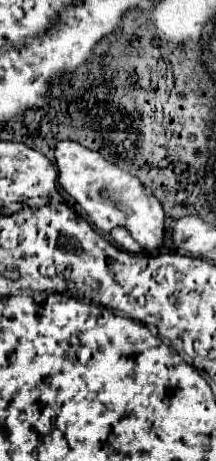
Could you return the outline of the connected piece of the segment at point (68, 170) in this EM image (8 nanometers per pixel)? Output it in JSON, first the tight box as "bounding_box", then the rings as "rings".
{"bounding_box":[56,140,164,252],"rings":[[[68,140],[56,146],[56,166],[60,186],[86,210],[94,228],[98,228],[102,234],[108,234],[112,226],[126,226],[132,238],[146,252],[156,252],[164,244],[164,208],[158,198],[144,194],[136,176],[104,160],[102,154],[96,154],[94,150]]]}

